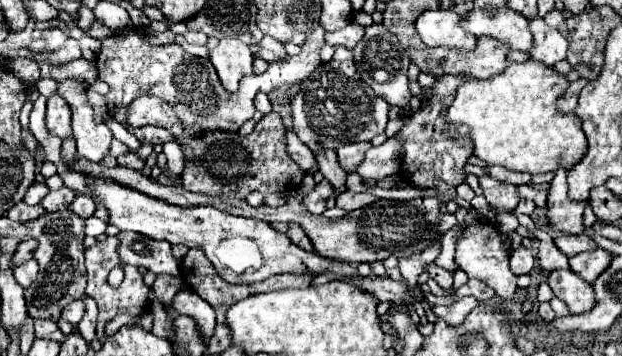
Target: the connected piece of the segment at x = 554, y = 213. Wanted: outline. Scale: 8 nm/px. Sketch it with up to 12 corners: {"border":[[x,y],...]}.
{"border":[[557,169],[545,217],[555,231],[585,231],[585,203],[567,197],[567,171]]}

